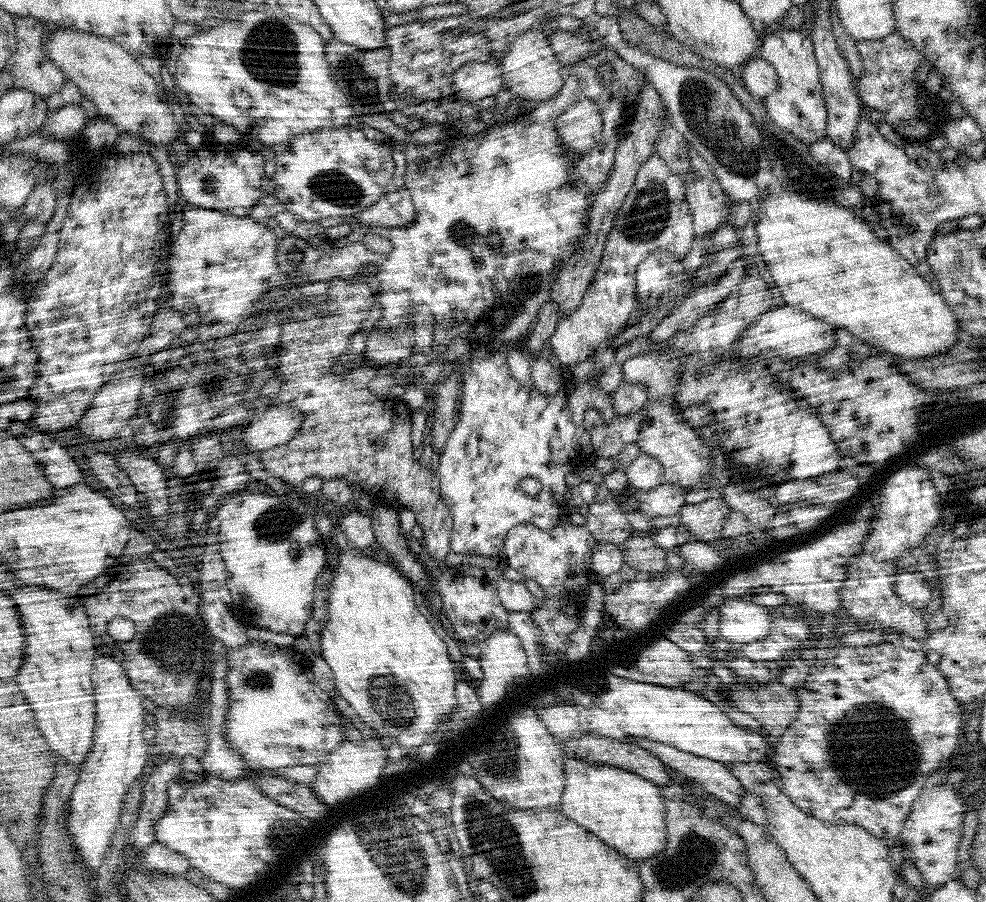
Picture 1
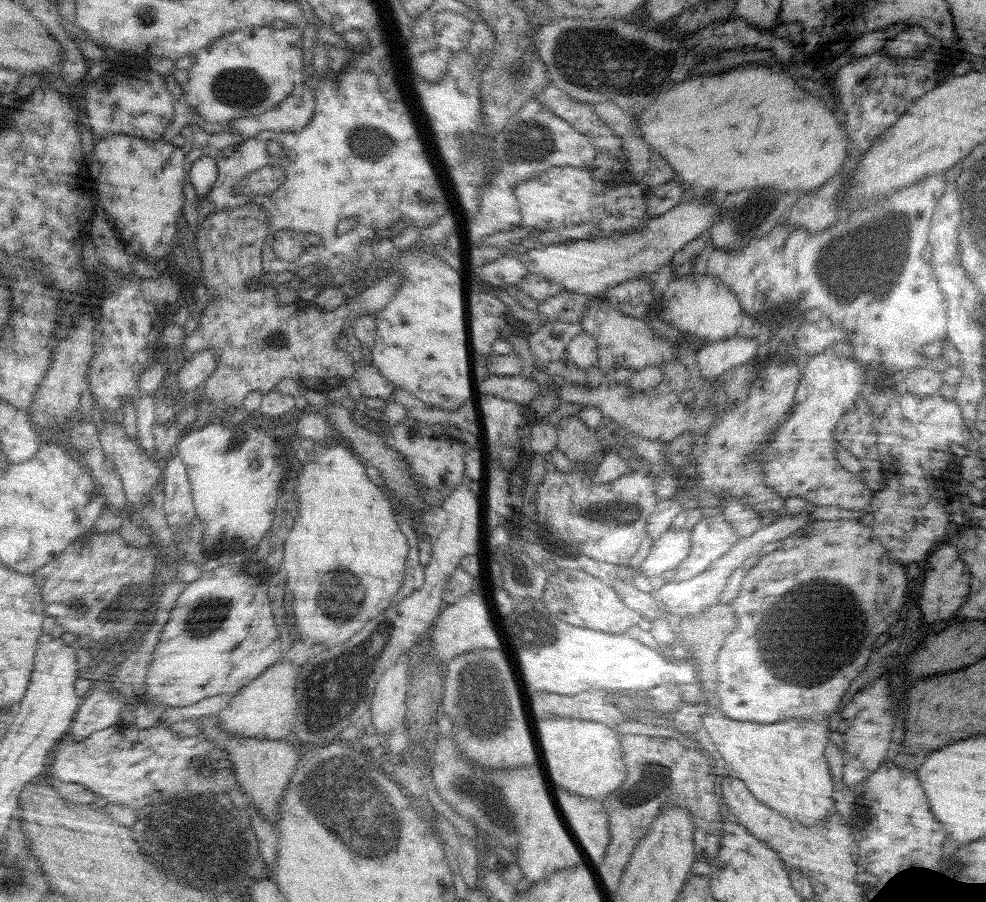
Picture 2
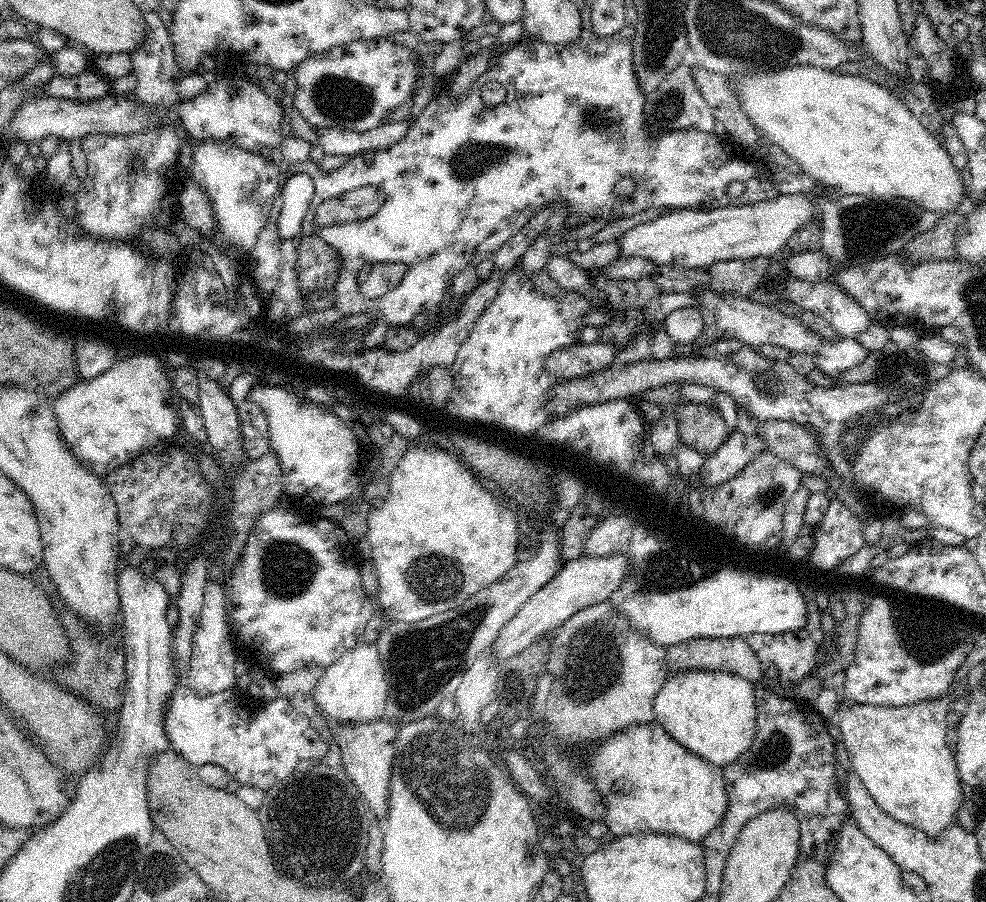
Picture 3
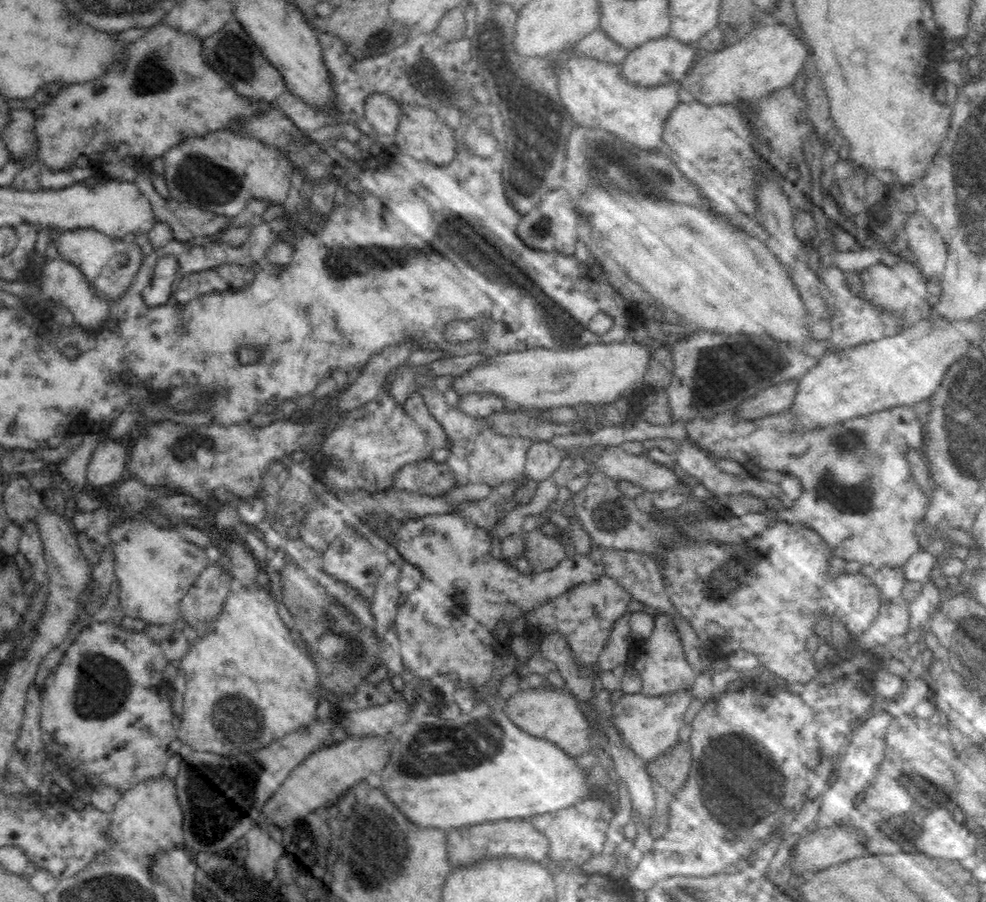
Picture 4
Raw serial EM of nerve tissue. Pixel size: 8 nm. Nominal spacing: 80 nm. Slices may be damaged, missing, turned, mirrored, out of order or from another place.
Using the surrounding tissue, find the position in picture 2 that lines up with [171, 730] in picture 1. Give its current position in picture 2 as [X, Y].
[107, 686]

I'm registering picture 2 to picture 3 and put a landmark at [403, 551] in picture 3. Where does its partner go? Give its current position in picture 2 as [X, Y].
[317, 575]

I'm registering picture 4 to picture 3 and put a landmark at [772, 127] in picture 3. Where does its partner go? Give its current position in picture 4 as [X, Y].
[640, 263]

